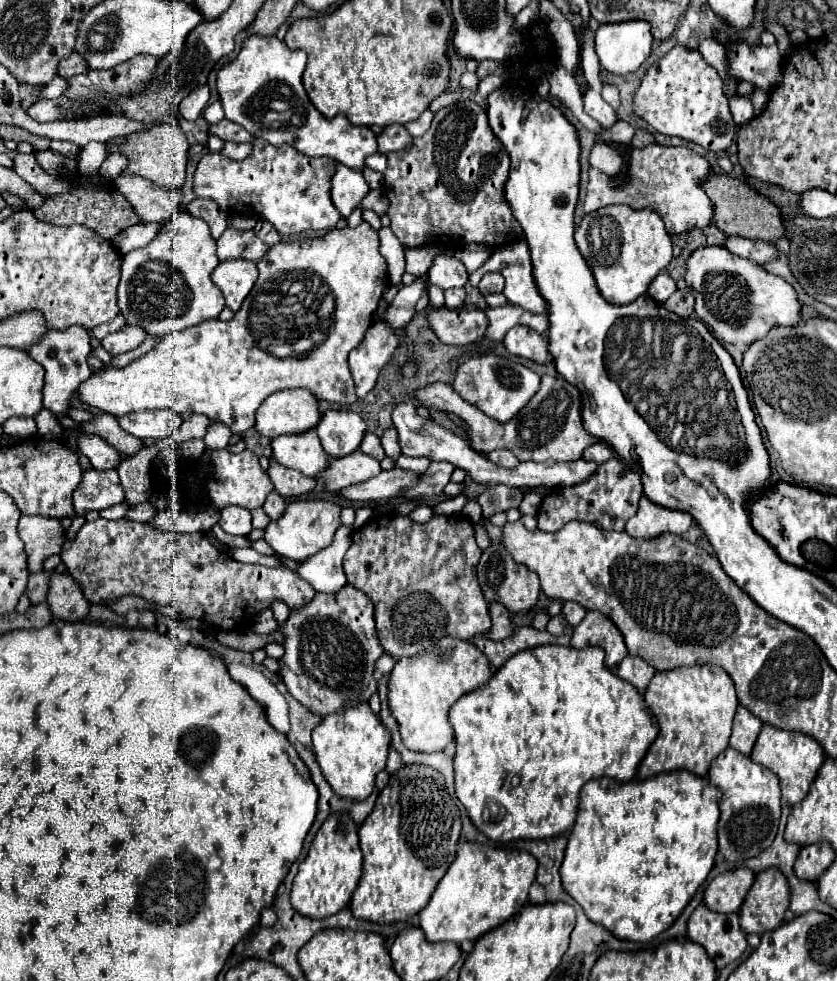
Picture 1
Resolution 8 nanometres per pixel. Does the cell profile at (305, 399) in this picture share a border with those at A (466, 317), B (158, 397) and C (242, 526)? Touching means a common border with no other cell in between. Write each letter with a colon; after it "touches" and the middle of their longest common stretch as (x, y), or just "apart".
A: apart
B: touches (281, 390)
C: apart

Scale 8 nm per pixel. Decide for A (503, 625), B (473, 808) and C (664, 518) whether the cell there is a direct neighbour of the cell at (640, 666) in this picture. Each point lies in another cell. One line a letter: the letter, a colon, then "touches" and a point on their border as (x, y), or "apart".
A: apart
B: touches (628, 682)
C: apart

